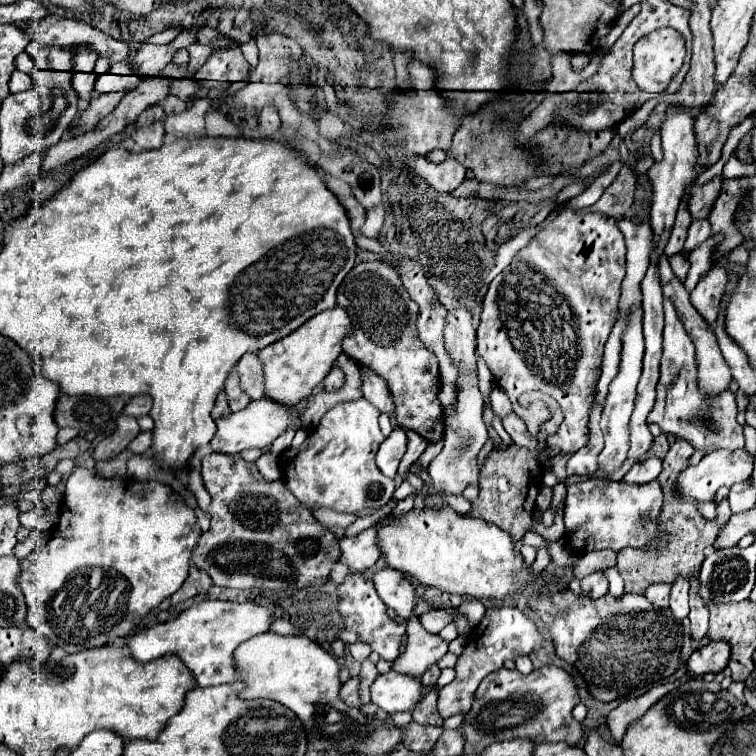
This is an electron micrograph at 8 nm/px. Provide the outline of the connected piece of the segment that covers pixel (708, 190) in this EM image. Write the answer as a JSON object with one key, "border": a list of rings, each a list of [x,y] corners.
{"border":[[[713,178],[711,182],[707,182],[705,186],[693,184],[693,194],[689,200],[689,212],[693,220],[701,220],[707,218],[711,212],[711,206],[715,202],[715,198],[719,196],[719,186],[721,186],[721,178]]]}

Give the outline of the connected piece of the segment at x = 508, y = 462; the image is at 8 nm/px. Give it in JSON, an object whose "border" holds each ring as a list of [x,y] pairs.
{"border":[[[507,446],[503,450],[493,450],[479,472],[479,486],[481,492],[477,500],[471,504],[471,512],[467,516],[481,518],[493,522],[501,530],[507,530],[513,542],[523,538],[527,532],[533,530],[533,512],[535,500],[541,488],[543,468],[539,466],[539,450],[523,450],[515,446]]]}

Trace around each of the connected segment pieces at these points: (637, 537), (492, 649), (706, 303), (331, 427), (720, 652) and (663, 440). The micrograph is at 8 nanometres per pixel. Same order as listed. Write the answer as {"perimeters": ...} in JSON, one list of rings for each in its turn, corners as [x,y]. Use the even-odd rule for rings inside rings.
{"perimeters":[[[[589,478],[585,482],[571,484],[567,488],[565,516],[563,516],[565,538],[575,552],[591,552],[591,550],[605,550],[605,548],[619,552],[621,548],[627,548],[627,546],[633,546],[633,548],[641,546],[643,548],[653,538],[662,536],[654,523],[657,522],[662,510],[663,500],[663,490],[657,480],[653,480],[649,484],[627,484],[627,482],[611,482],[611,480],[603,480],[603,478]],[[643,516],[649,517],[646,518],[648,524],[641,522]]],[[[507,606],[489,608],[485,618],[477,624],[473,634],[467,638],[467,646],[455,666],[457,672],[455,680],[449,686],[439,690],[439,714],[443,718],[449,718],[453,714],[469,712],[475,690],[487,674],[503,668],[503,662],[507,658],[515,660],[517,656],[531,654],[531,650],[539,650],[539,648],[541,648],[541,634],[535,622],[529,620],[519,608],[507,608]]],[[[715,264],[695,286],[695,290],[691,292],[691,304],[695,310],[699,310],[701,318],[705,318],[705,322],[709,326],[715,324],[717,320],[717,312],[719,312],[719,302],[725,294],[725,286],[727,286],[727,272]]],[[[365,398],[343,402],[327,410],[299,450],[283,454],[283,480],[303,504],[325,506],[335,512],[355,514],[365,508],[385,506],[395,492],[395,482],[375,466],[375,454],[385,440],[379,430],[379,410]]],[[[711,642],[703,648],[699,648],[695,654],[687,660],[687,676],[701,676],[707,672],[721,672],[729,662],[731,648],[727,642]]],[[[659,434],[655,440],[653,440],[653,446],[649,448],[649,456],[659,456],[659,458],[663,458],[665,454],[667,454],[667,450],[669,450],[669,442],[667,442],[667,434]]]]}

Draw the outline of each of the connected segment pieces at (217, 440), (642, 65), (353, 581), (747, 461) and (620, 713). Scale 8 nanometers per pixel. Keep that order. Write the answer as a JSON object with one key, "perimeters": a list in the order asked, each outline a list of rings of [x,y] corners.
{"perimeters":[[[[259,398],[249,402],[247,408],[239,410],[239,412],[231,412],[225,418],[217,418],[217,432],[211,438],[209,446],[213,452],[223,452],[223,454],[239,454],[247,448],[265,448],[269,446],[283,430],[287,430],[287,426],[301,426],[299,414],[303,412],[303,406],[295,406],[295,408],[287,408],[281,406],[277,402],[271,402],[269,398]]],[[[659,28],[634,45],[633,79],[645,92],[665,92],[671,78],[679,72],[683,58],[683,36],[673,28]]],[[[359,574],[347,576],[345,582],[337,586],[337,596],[339,596],[339,614],[345,622],[345,630],[353,630],[359,636],[359,640],[369,644],[371,650],[375,650],[381,658],[395,660],[399,656],[399,644],[401,636],[405,634],[405,624],[399,624],[387,616],[387,606],[377,596],[373,580]]],[[[745,448],[741,450],[717,450],[711,452],[707,456],[703,456],[703,460],[697,466],[687,466],[687,470],[683,470],[683,474],[679,474],[677,482],[675,482],[675,492],[683,498],[683,500],[711,500],[713,494],[721,488],[727,486],[731,488],[735,482],[745,482],[753,472],[753,458],[749,456],[749,452]]],[[[677,680],[677,682],[673,682],[673,684],[655,686],[655,688],[651,688],[649,692],[645,692],[645,694],[641,694],[641,696],[637,696],[637,698],[629,698],[629,700],[621,702],[615,710],[611,710],[611,712],[607,714],[607,728],[609,728],[609,734],[613,736],[613,740],[615,740],[615,742],[621,742],[621,738],[623,738],[627,726],[629,726],[633,720],[641,718],[659,698],[663,698],[663,696],[667,694],[667,690],[673,690],[673,688],[677,688],[679,684],[683,684],[683,682]]]]}

